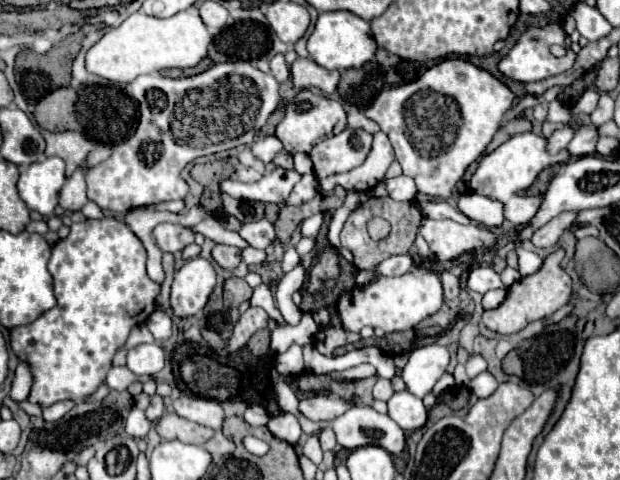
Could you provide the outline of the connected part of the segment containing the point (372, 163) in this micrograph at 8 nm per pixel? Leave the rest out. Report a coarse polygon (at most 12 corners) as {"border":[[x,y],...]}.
{"border":[[373,134],[361,166],[331,174],[323,190],[367,192],[385,178],[395,154],[387,134]]}

